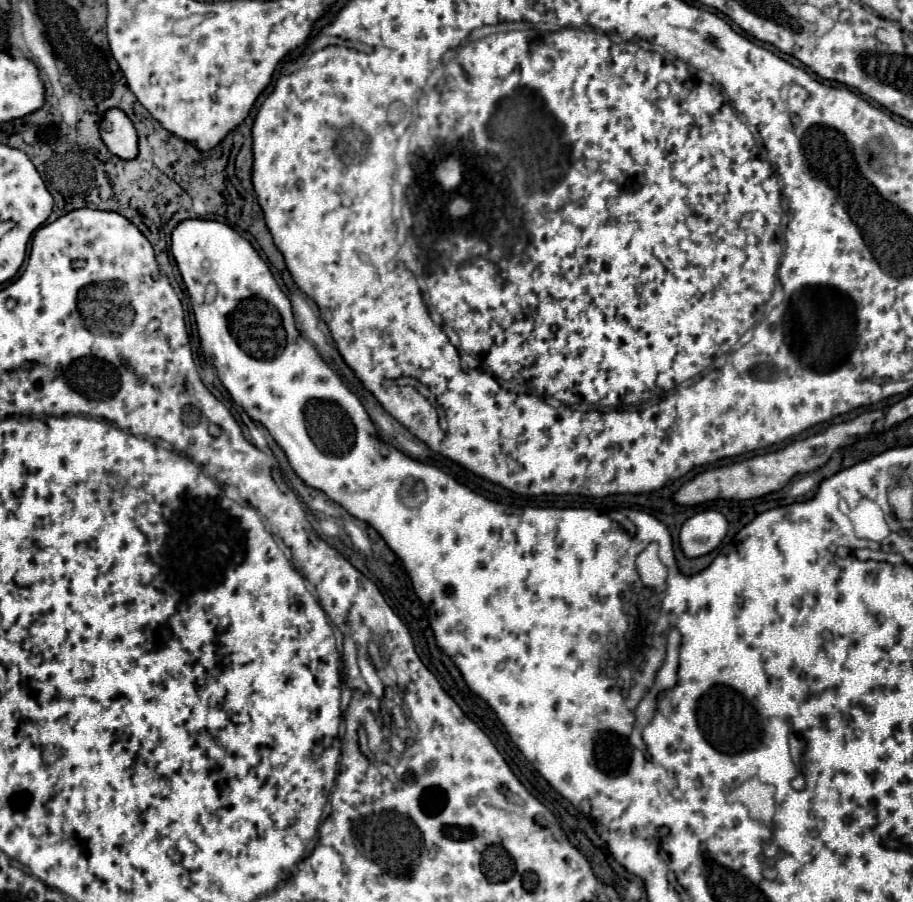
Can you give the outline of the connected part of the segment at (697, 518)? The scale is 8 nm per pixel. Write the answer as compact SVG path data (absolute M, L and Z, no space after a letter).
M702 511L690 517L680 529L680 547L686 557L700 557L714 551L724 539L728 521L718 511Z

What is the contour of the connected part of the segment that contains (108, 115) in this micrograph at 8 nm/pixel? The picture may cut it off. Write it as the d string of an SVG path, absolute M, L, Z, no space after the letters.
M108 109L100 123L100 135L112 155L134 159L138 153L138 137L132 121L122 109Z

